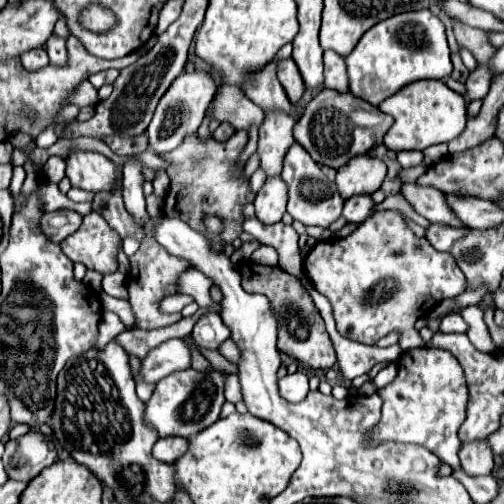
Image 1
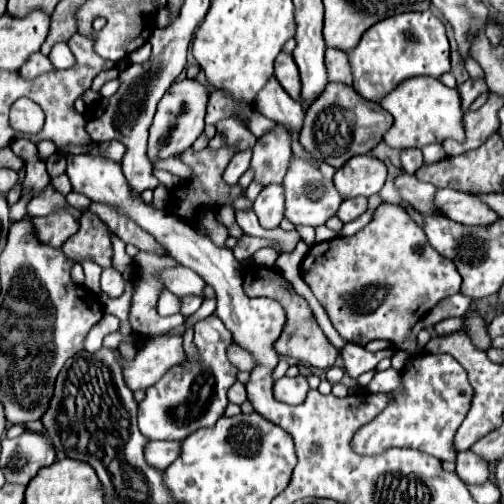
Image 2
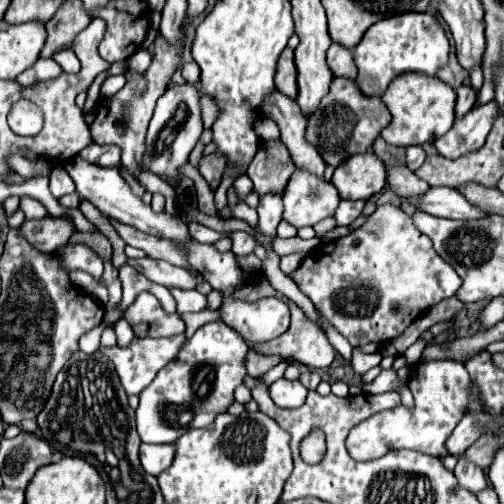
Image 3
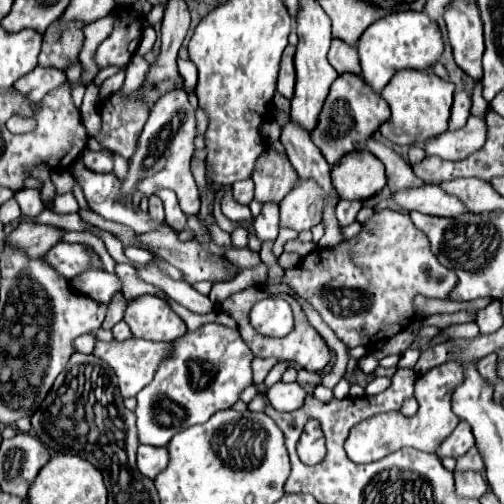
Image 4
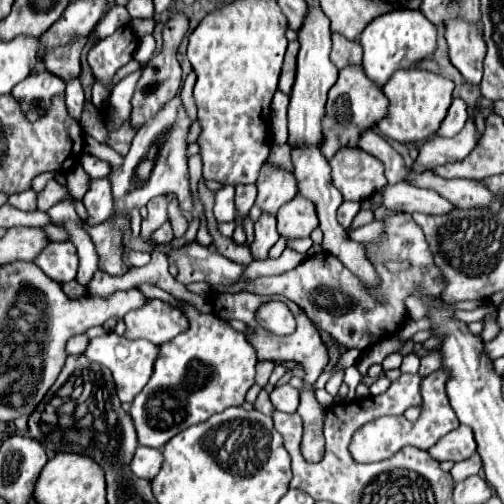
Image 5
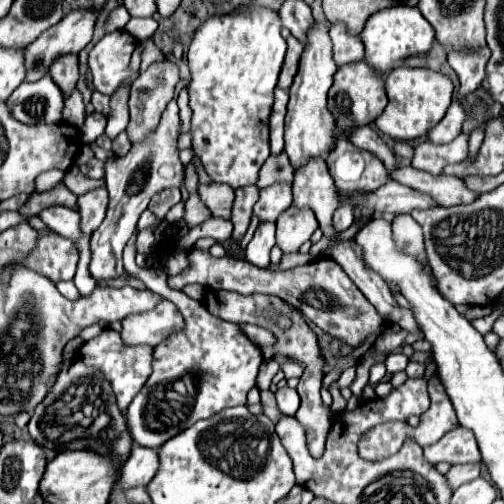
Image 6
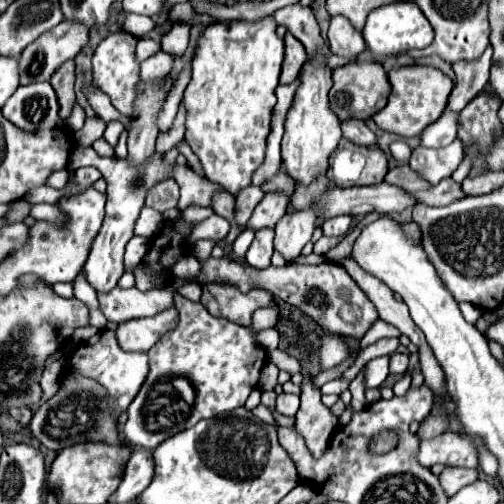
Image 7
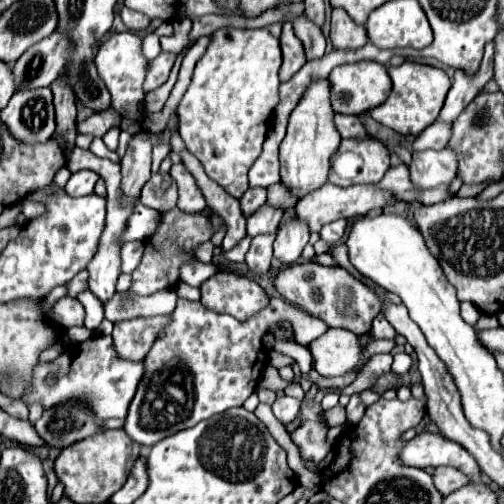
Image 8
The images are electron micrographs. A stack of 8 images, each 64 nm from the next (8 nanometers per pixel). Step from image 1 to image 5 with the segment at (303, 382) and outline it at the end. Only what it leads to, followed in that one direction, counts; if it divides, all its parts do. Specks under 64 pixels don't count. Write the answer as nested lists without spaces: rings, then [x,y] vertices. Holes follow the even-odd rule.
[[[290,384],[286,386],[276,386],[270,392],[270,402],[274,404],[276,410],[280,412],[296,412],[298,402],[300,402],[300,392],[296,388],[292,388]]]

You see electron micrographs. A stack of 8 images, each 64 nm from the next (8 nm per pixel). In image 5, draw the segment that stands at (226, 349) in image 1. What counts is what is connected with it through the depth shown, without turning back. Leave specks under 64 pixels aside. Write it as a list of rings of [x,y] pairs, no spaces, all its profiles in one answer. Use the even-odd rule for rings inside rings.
[[[260,360],[260,362],[256,364],[256,384],[258,384],[260,388],[264,388],[264,386],[268,384],[268,378],[270,378],[274,366],[276,366],[276,364],[270,362],[270,360]]]

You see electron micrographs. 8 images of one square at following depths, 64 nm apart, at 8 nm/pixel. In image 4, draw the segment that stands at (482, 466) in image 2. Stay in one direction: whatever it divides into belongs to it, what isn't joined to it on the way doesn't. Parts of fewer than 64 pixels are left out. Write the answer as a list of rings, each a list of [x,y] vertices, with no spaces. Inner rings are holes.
[[[454,472],[456,478],[456,492],[458,496],[468,496],[468,498],[480,498],[488,490],[488,482],[482,476],[482,472]]]

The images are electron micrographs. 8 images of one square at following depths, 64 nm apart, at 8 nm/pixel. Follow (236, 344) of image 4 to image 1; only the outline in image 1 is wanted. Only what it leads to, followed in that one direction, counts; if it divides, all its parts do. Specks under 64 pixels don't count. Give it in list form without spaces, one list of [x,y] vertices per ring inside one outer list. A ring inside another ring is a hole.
[[[206,312],[206,314],[202,314],[196,320],[194,330],[192,330],[192,336],[194,336],[194,340],[196,340],[198,346],[216,350],[218,344],[222,344],[230,336],[230,330],[224,326],[220,314]],[[182,370],[172,372],[164,380],[160,380],[154,388],[152,398],[146,402],[146,422],[154,426],[160,436],[182,436],[190,438],[208,428],[218,420],[220,408],[224,404],[224,372],[210,370],[210,372],[198,372],[198,370]]]

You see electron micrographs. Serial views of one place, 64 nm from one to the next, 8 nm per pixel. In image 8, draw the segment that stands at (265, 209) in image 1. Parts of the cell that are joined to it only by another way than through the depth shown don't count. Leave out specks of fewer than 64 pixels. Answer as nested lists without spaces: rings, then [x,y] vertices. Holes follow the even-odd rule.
[[[264,234],[252,238],[250,250],[246,254],[246,264],[250,266],[252,272],[256,274],[266,274],[270,270],[270,260],[272,260],[272,242],[274,234]]]

